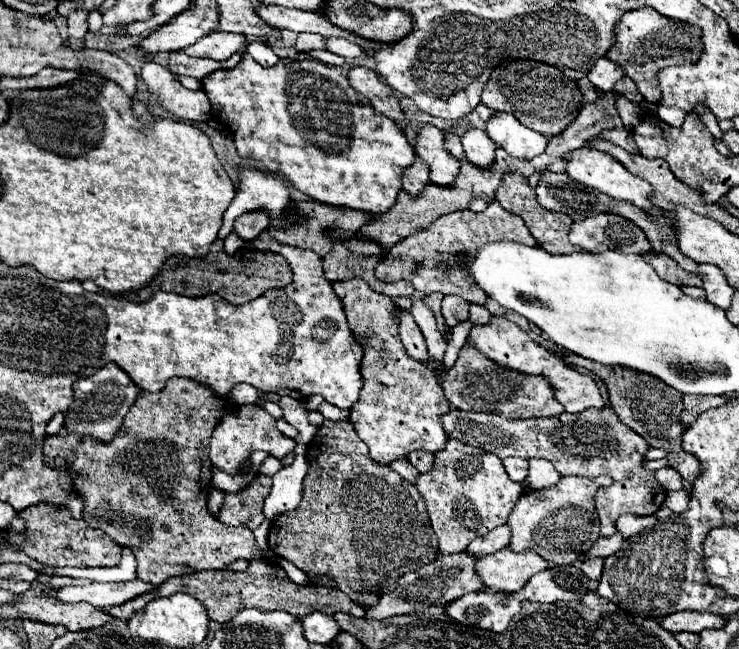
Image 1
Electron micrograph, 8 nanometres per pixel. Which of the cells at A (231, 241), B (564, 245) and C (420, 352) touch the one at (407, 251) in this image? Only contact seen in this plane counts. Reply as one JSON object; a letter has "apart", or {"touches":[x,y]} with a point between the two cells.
{"A":"apart","B":{"touches":[524,223]},"C":{"touches":[421,332]}}

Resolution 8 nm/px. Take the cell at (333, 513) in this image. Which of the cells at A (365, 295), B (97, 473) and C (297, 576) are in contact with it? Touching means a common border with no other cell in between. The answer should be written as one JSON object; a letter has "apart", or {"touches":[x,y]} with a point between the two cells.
{"A":{"touches":[365,444]},"B":{"touches":[274,553]},"C":{"touches":[296,567]}}

